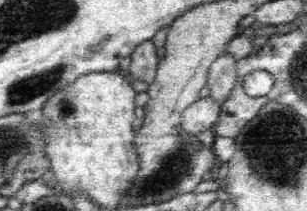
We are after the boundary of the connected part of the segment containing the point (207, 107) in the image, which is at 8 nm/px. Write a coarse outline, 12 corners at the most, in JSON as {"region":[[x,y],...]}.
{"region":[[208,90],[182,113],[189,134],[210,129],[220,103]]}

